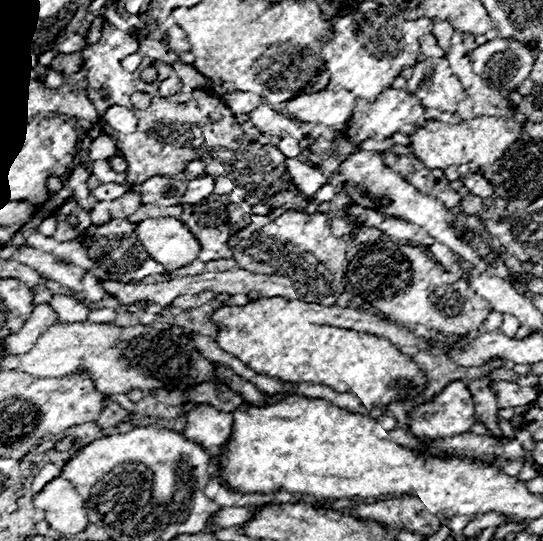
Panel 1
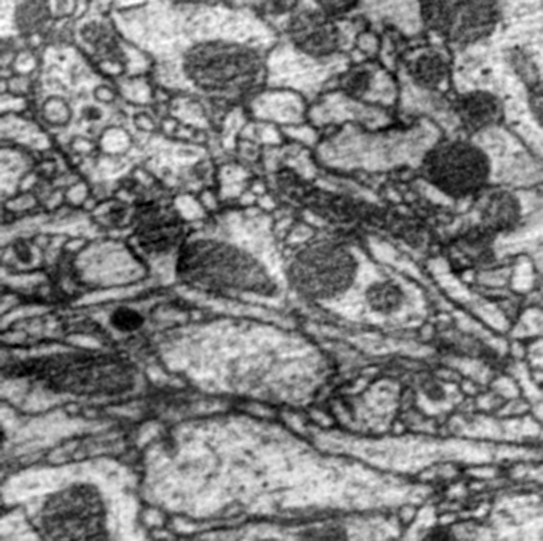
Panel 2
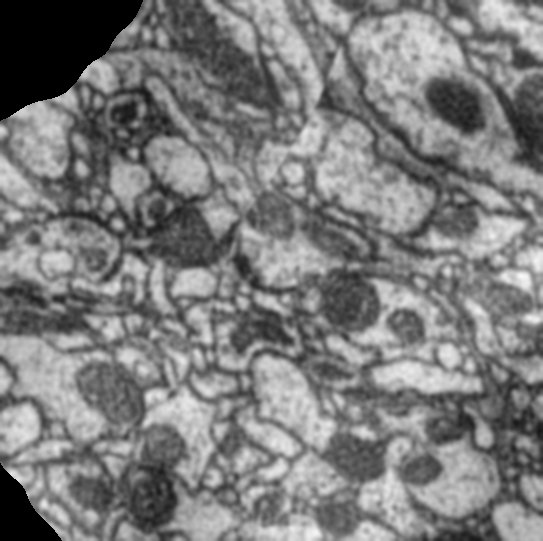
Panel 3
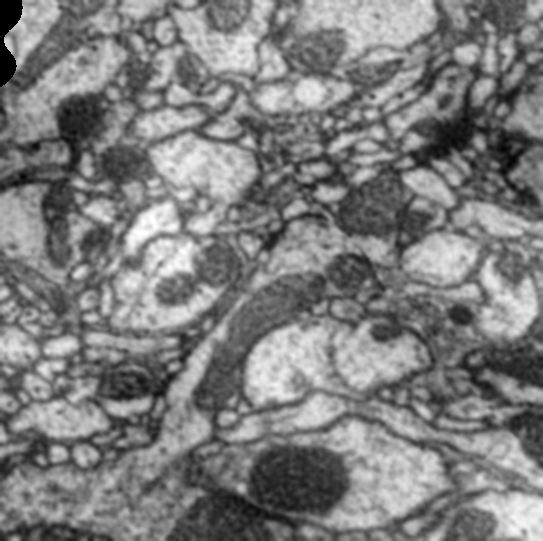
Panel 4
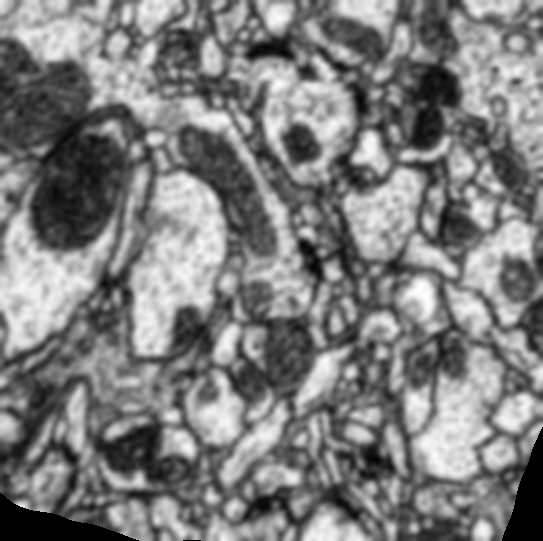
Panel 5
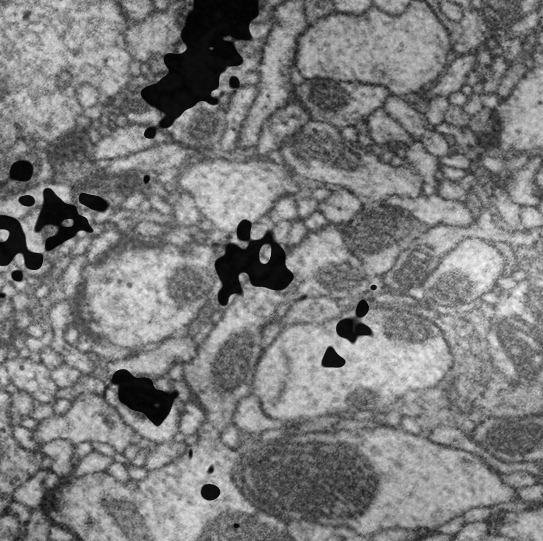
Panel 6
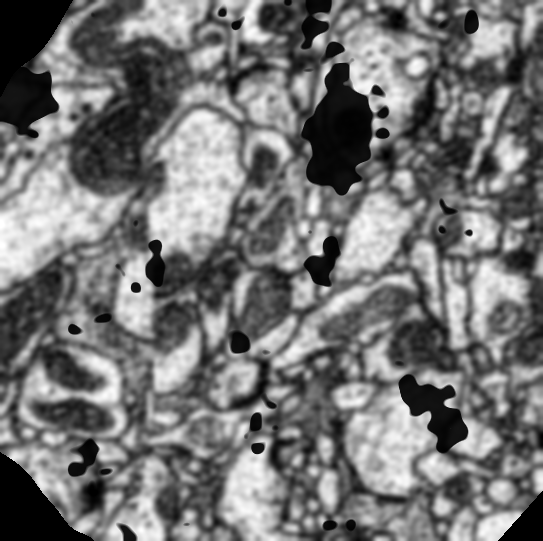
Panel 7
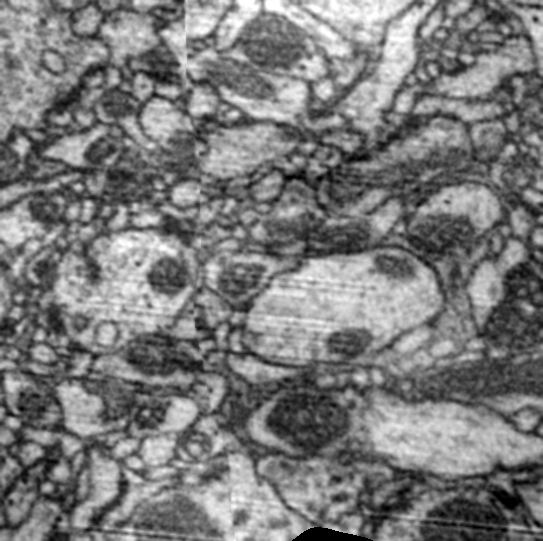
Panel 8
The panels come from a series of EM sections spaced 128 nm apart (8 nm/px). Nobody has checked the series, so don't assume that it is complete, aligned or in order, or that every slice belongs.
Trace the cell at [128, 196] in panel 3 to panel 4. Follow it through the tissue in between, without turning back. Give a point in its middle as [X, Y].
[423, 181]

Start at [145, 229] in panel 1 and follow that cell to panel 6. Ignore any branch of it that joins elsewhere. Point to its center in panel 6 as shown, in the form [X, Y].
[466, 273]

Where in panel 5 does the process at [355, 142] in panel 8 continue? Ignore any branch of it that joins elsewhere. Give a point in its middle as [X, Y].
[256, 440]

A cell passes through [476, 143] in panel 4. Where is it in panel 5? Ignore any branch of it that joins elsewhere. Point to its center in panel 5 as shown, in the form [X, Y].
[269, 479]

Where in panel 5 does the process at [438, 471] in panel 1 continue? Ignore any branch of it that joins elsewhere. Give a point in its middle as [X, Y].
[56, 247]

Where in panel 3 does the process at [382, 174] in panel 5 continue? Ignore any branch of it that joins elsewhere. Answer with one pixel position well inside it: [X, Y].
[427, 380]

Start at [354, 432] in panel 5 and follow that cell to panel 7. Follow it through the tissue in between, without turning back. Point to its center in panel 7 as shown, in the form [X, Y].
[324, 445]

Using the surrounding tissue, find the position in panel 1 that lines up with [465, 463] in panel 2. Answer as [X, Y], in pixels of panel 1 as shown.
[527, 467]

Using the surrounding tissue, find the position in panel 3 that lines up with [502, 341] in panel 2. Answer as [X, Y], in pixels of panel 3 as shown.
[520, 388]

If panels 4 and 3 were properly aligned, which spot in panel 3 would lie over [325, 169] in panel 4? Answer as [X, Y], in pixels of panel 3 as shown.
[190, 303]

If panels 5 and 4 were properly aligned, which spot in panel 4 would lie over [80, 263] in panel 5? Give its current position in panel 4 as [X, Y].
[372, 453]

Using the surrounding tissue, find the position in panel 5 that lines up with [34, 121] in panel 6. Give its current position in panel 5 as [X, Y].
[468, 64]

